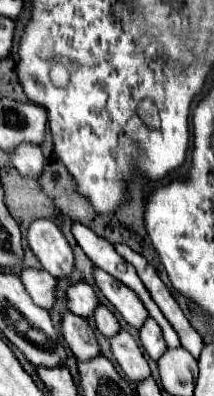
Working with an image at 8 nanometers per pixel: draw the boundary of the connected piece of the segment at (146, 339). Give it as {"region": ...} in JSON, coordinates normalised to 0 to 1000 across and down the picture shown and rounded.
{"region":[[[715,806],[678,811],[678,821],[650,836],[650,851],[659,851],[659,871],[678,876],[678,886],[715,912],[734,912],[780,886],[771,866],[752,866],[752,826],[734,826]]]}

